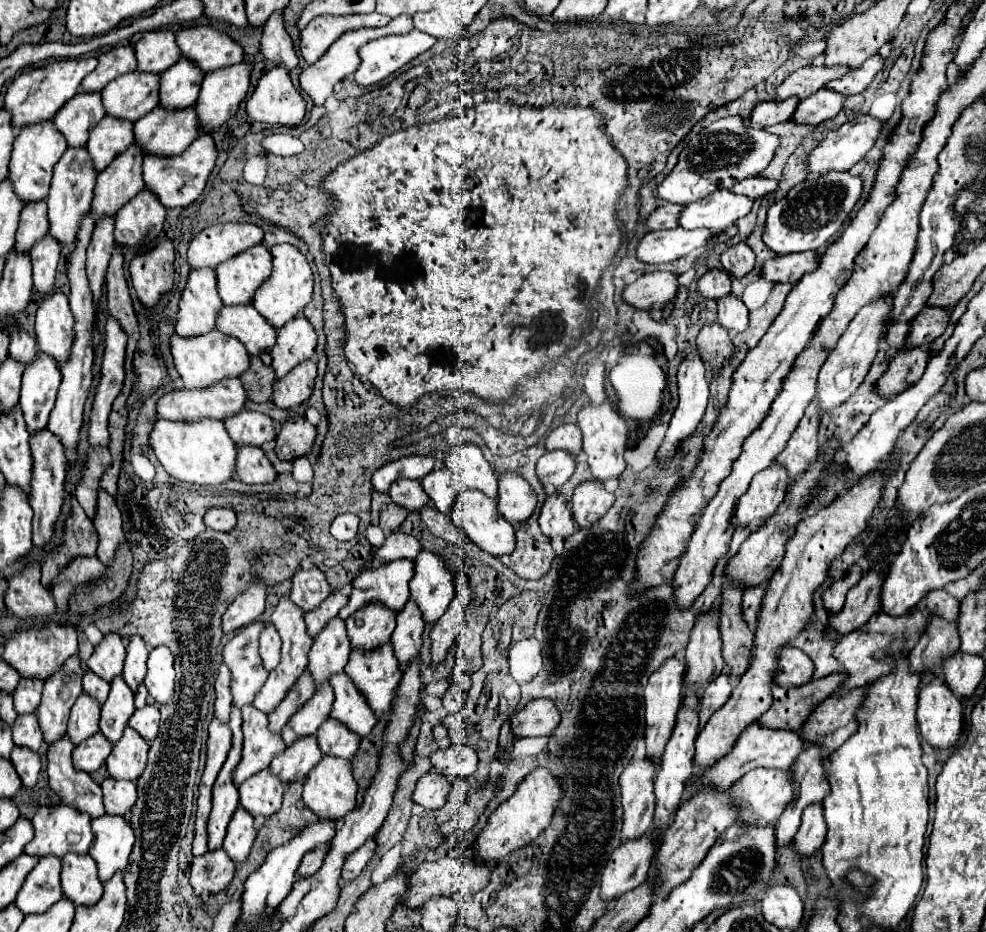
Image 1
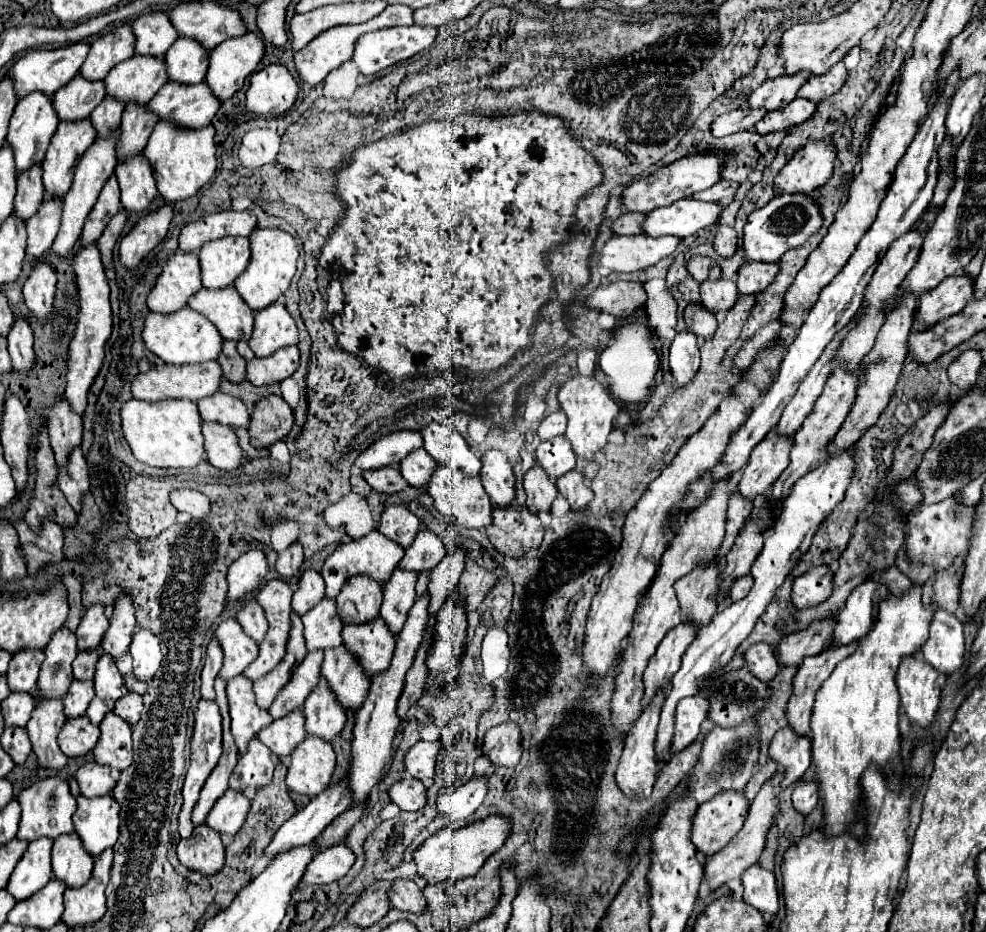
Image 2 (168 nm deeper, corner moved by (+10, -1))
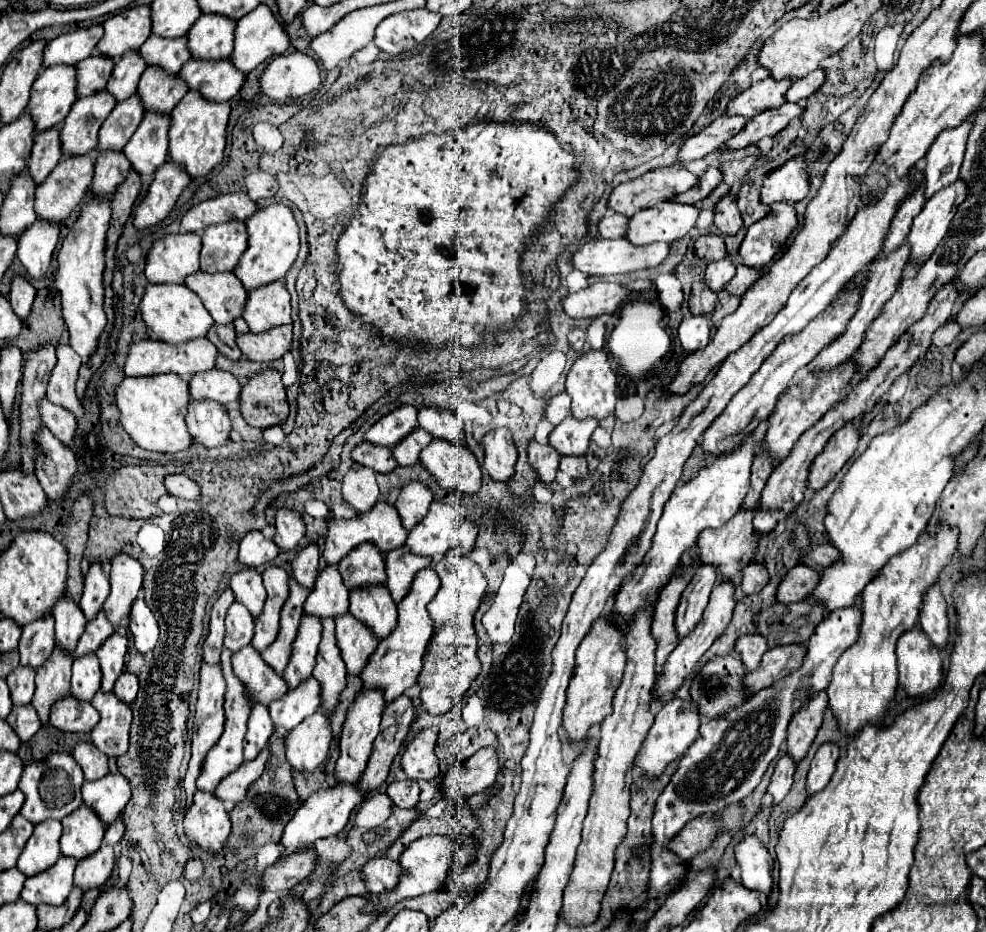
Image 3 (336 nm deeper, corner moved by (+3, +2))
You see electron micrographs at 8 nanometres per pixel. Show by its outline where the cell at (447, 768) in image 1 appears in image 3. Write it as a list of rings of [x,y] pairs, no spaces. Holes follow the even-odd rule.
[[[427,729],[419,731],[415,739],[407,745],[401,757],[401,767],[409,779],[421,781],[421,779],[435,779],[439,775],[439,763],[433,753],[435,743],[437,743],[437,733]]]

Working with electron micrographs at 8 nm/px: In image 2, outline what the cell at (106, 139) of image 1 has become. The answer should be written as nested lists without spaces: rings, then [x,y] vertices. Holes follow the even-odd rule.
[[[104,96],[104,100],[96,106],[96,110],[90,114],[90,120],[94,122],[94,128],[98,130],[98,136],[108,134],[114,126],[120,124],[120,116],[124,110],[124,102],[112,98],[112,96]]]

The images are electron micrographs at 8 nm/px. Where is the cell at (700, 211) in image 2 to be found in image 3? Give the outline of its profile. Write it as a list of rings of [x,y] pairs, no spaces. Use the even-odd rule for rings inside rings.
[[[671,201],[657,203],[655,207],[643,209],[629,219],[627,239],[635,245],[647,245],[655,241],[673,243],[695,227],[699,213],[701,211],[695,205]]]

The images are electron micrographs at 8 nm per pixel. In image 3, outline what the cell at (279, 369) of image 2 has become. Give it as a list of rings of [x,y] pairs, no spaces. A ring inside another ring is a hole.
[[[283,325],[259,335],[255,333],[237,335],[237,345],[249,361],[257,361],[257,363],[277,361],[277,359],[283,359],[283,355],[291,351],[293,329]]]

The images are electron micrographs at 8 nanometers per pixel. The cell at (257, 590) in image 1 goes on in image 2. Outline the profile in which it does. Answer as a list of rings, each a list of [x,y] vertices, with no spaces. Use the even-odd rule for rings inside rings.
[[[248,550],[238,560],[228,566],[228,598],[226,602],[236,602],[250,592],[256,592],[264,576],[268,574],[268,562],[262,550]]]

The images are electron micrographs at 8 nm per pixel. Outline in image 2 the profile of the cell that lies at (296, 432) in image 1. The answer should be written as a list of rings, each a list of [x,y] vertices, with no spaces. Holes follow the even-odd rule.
[[[268,394],[260,398],[250,414],[248,434],[256,448],[268,448],[272,442],[282,440],[294,424],[292,408],[282,396]]]

